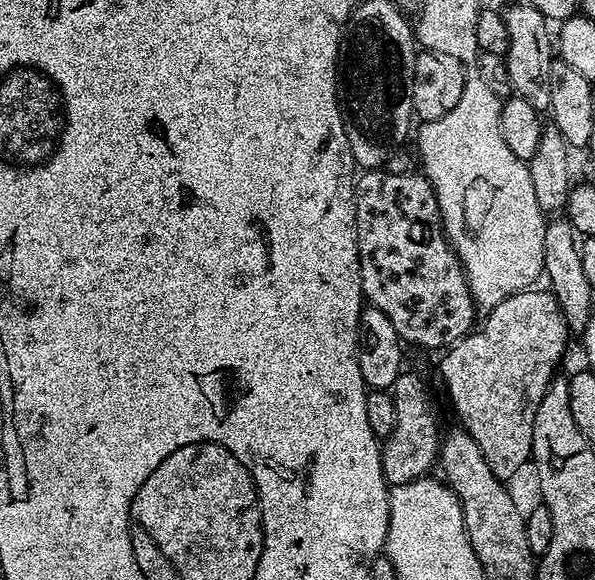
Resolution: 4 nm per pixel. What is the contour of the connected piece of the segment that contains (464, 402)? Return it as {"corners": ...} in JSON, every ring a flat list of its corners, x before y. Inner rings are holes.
{"corners":[[539,289,522,290,490,307,487,319,450,347,439,362,447,398,463,421,462,429,470,432,489,468,504,480,531,462,533,416,567,350,569,331,558,300,550,289]]}

